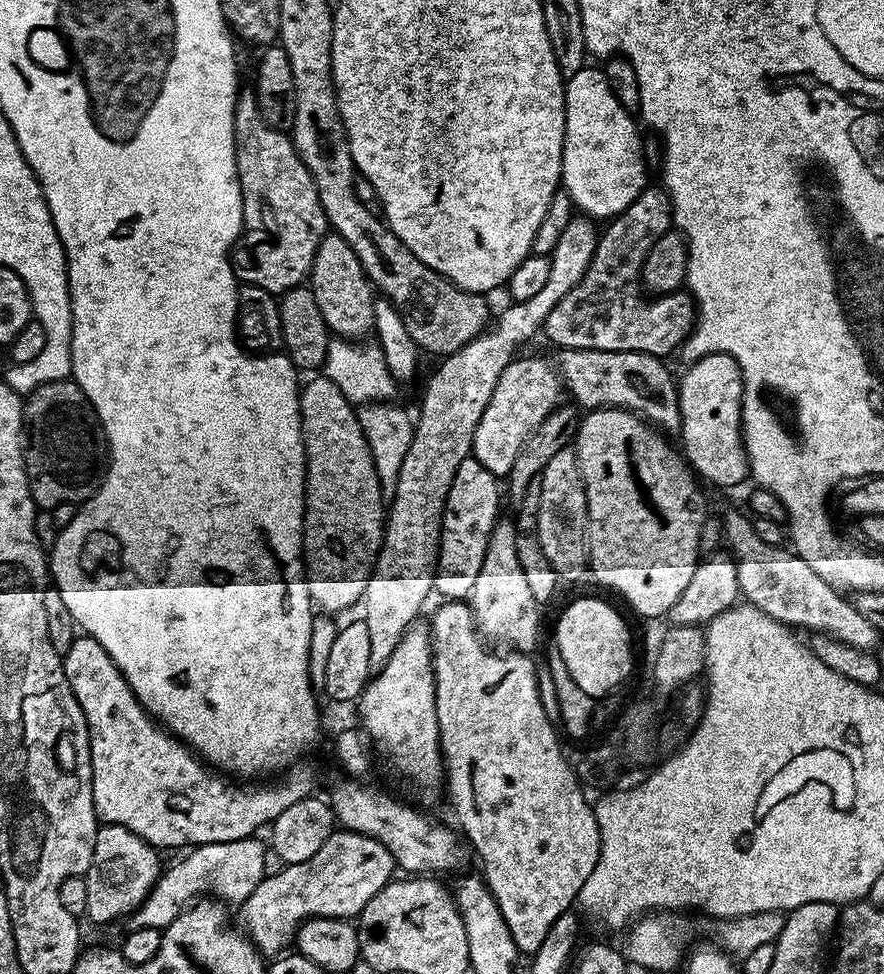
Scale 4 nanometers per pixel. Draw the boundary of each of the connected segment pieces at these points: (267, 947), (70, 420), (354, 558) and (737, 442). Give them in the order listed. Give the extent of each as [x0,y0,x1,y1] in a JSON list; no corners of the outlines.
[[238,830,397,958],[24,378,108,510],[300,374,386,614],[677,352,750,488]]

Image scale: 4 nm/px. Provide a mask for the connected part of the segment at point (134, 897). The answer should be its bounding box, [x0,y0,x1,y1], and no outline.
[84,824,162,924]

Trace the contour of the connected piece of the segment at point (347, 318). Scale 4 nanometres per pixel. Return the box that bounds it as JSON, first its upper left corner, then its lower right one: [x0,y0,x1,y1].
[310,234,377,341]

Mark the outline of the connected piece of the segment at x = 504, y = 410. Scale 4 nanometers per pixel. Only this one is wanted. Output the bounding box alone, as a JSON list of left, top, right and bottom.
[472,356,562,478]

